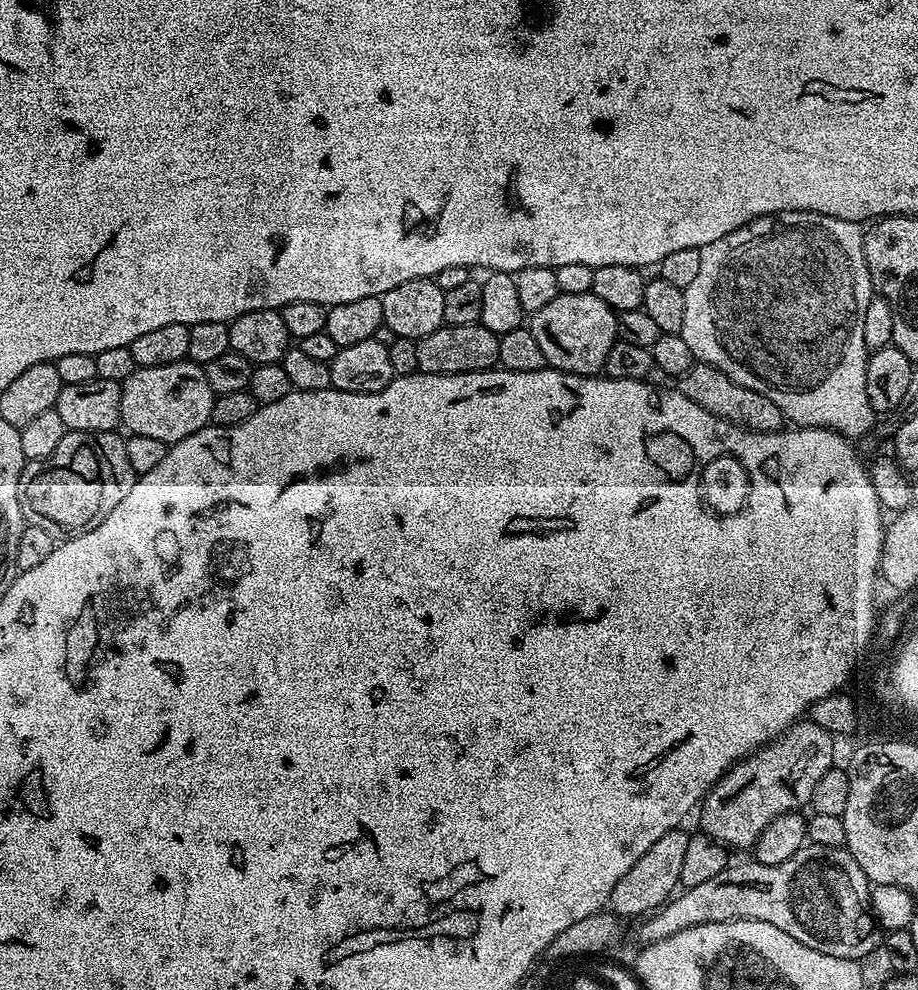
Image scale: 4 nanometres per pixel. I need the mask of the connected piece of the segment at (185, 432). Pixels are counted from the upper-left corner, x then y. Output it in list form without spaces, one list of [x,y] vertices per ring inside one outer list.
[[[179,360],[170,366],[150,366],[137,368],[130,378],[120,385],[120,423],[133,436],[142,438],[158,438],[158,442],[166,445],[177,444],[190,434],[209,427],[212,419],[212,407],[217,395],[210,390],[210,382],[206,382],[203,367],[193,364],[191,360]]]

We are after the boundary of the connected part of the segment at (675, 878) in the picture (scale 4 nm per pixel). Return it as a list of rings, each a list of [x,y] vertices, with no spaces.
[[[683,827],[670,830],[618,878],[618,886],[610,894],[607,907],[611,915],[617,918],[624,916],[647,917],[649,914],[656,912],[657,909],[663,908],[674,893],[680,888],[680,875],[682,874],[682,862],[686,859],[686,846],[688,845],[689,833]]]

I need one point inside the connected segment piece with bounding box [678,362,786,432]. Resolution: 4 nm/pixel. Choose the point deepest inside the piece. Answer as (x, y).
(705, 385)

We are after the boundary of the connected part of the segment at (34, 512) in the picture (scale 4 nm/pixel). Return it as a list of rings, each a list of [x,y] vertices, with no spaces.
[[[119,431],[114,432],[70,432],[58,442],[58,450],[50,458],[27,461],[20,475],[20,505],[27,523],[46,530],[46,534],[55,536],[57,541],[73,540],[106,522],[110,510],[130,494],[138,473],[130,466],[126,458],[125,437]]]

